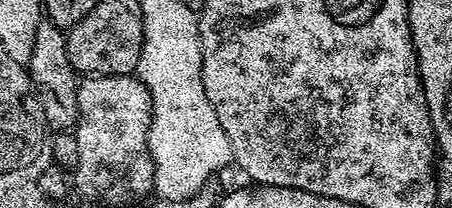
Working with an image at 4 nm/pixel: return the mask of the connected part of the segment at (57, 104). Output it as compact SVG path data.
M49 20L38 23L36 40L32 40L32 56L28 63L28 73L32 89L38 95L38 103L46 117L51 131L73 131L78 125L78 83L79 75L68 60L66 47L67 31L61 30Z

